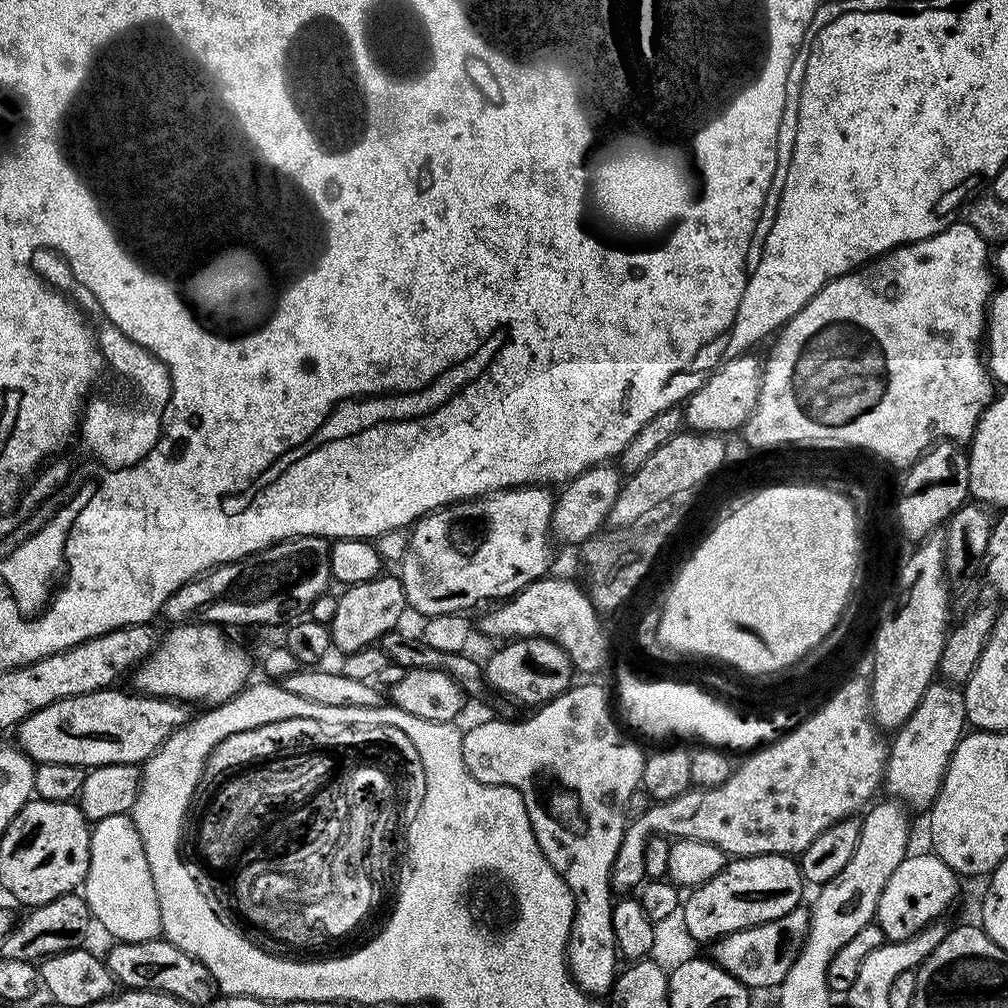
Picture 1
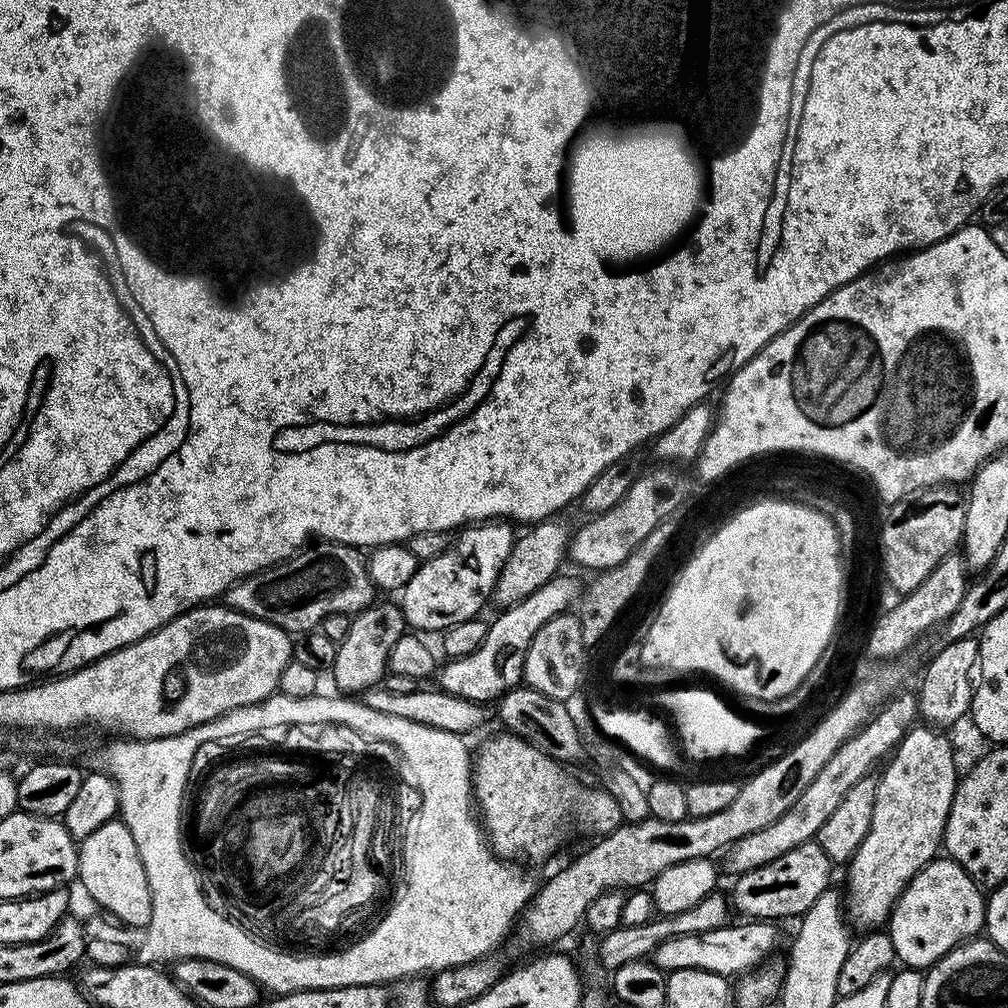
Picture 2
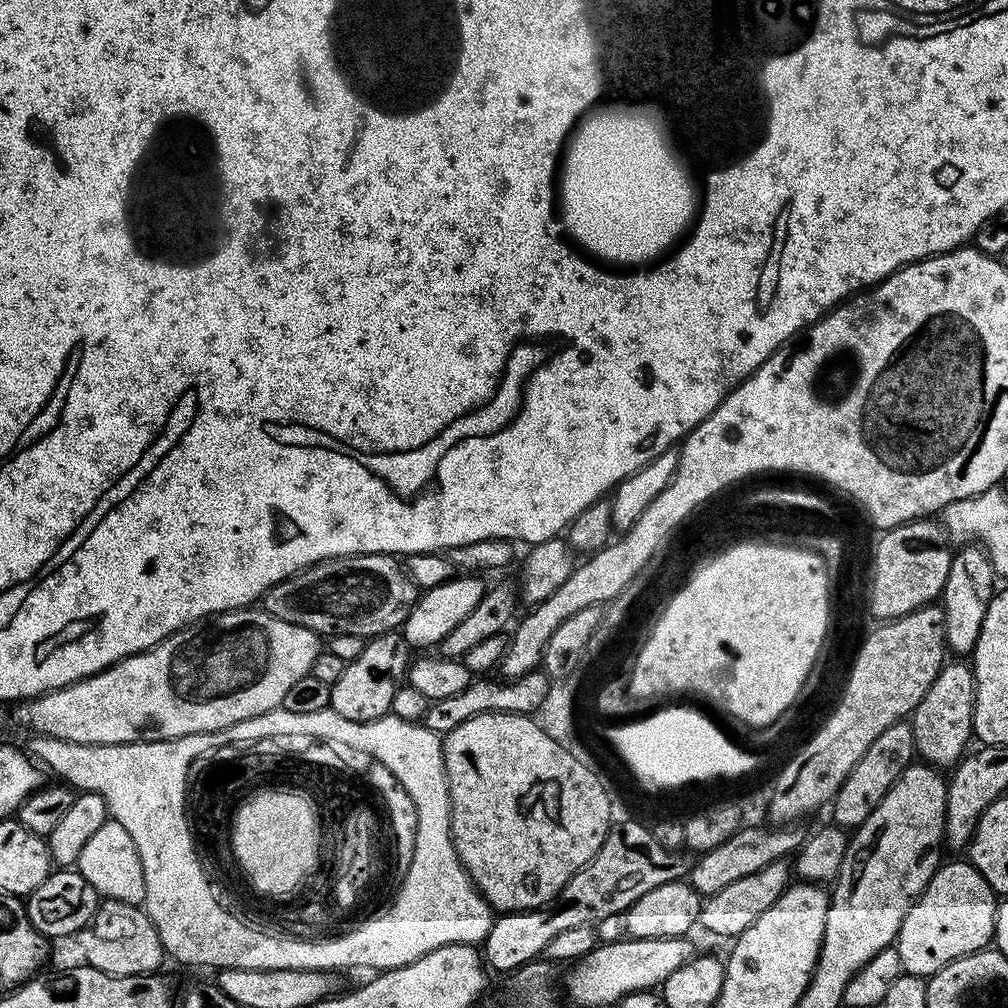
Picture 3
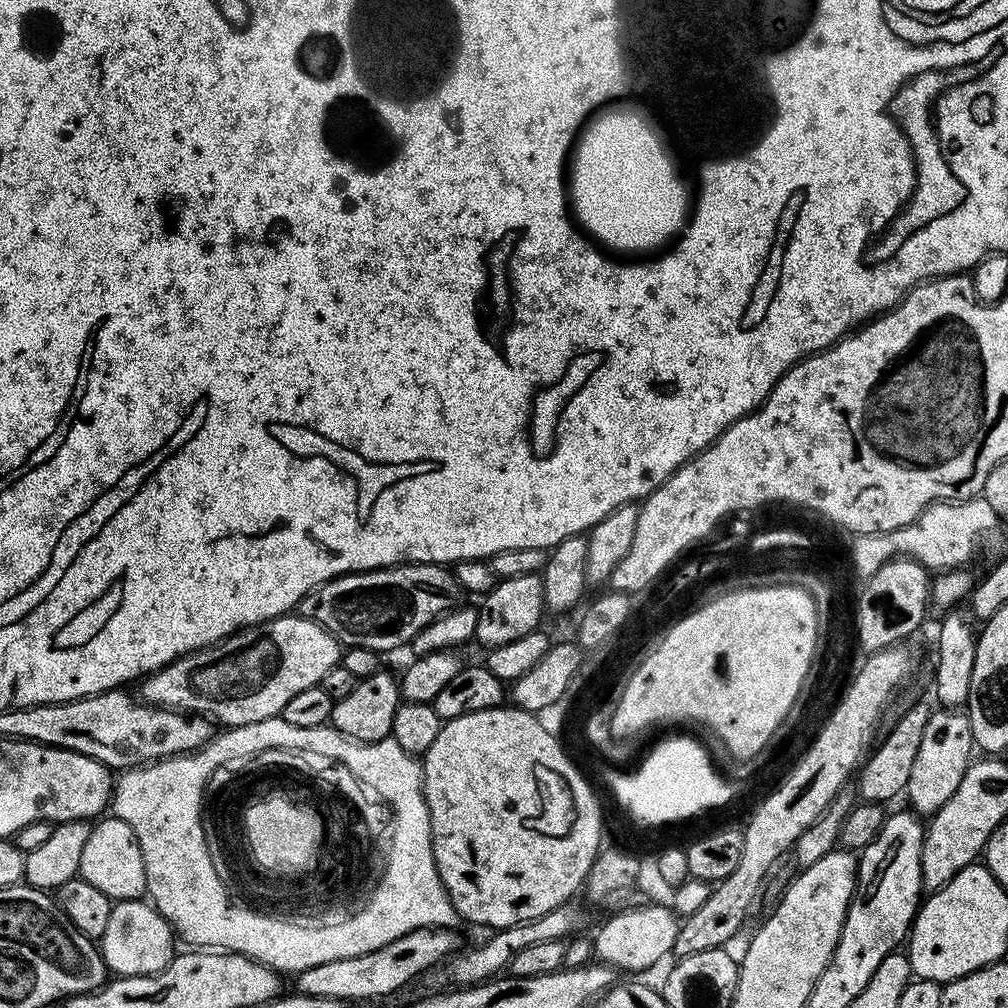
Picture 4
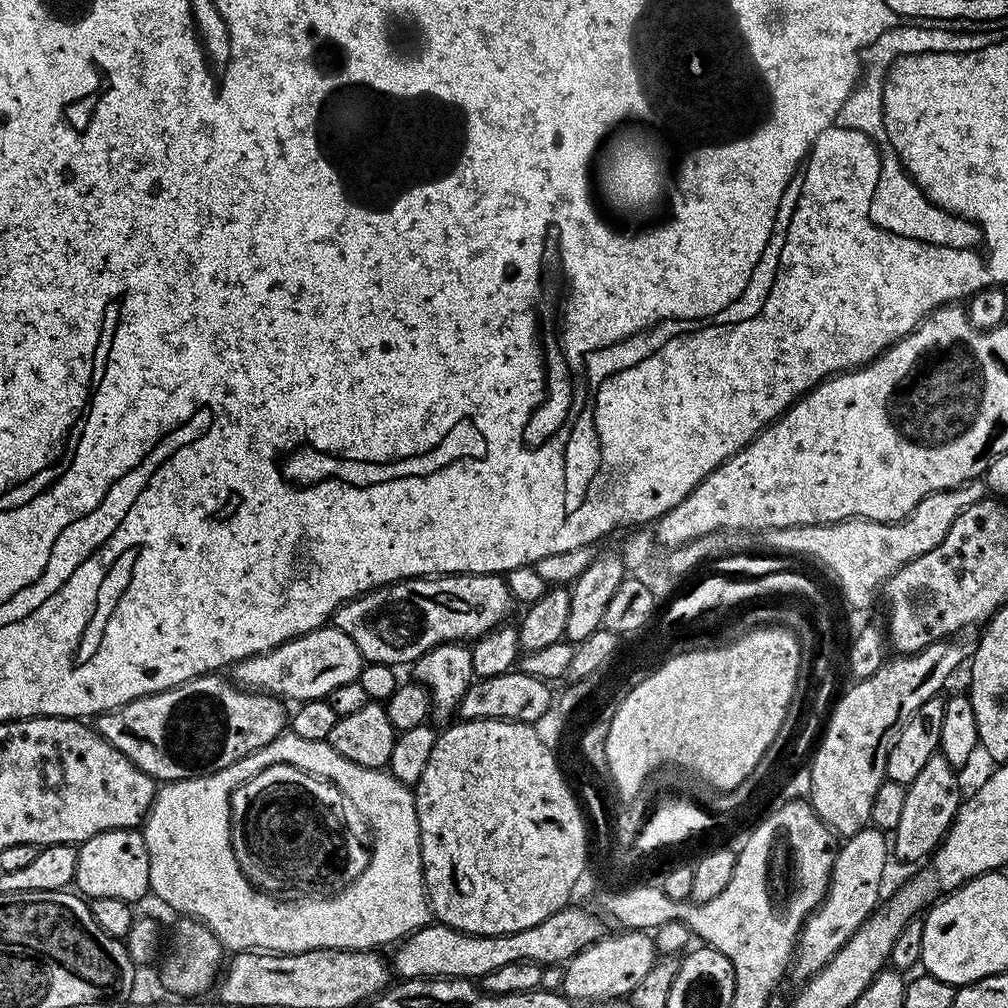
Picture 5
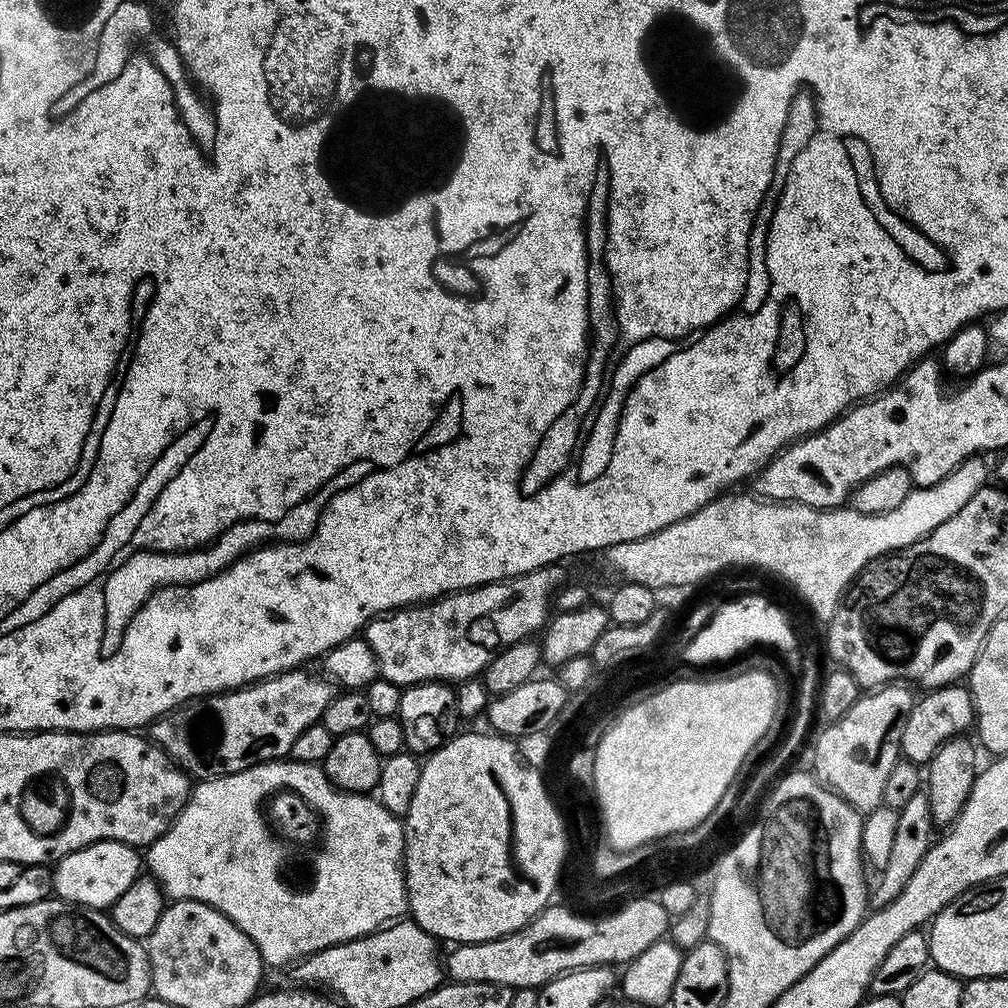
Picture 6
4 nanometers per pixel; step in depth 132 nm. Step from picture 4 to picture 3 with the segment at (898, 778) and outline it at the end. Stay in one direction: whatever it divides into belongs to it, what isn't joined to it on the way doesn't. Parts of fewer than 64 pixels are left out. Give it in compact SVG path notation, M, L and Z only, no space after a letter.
M907 719L894 722L894 726L882 730L882 734L870 742L866 754L858 758L854 770L850 770L846 782L842 782L836 797L830 801L831 819L845 830L859 828L862 822L866 822L866 818L870 818L870 814L874 814L878 802L886 798L890 786L894 786L894 782L898 782L901 774L914 763L915 756L914 730Z

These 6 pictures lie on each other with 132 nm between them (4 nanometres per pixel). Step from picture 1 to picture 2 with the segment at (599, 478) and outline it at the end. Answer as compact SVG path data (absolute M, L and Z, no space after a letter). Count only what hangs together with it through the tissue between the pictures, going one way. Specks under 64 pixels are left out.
M549 518L533 523L529 527L532 529L521 540L519 537L513 543L510 554L498 574L496 589L491 594L491 599L497 600L501 609L522 602L522 598L534 594L534 590L538 590L538 586L546 586L546 582L550 582L553 576L561 571L560 563L565 563L568 551L570 528L559 524L558 521L559 519Z

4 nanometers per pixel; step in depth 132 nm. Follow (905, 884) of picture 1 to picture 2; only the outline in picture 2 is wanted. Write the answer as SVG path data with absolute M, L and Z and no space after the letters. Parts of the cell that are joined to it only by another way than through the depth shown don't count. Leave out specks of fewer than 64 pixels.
M937 858L923 868L906 886L888 917L886 931L894 942L896 959L909 968L927 970L950 950L971 940L985 927L986 896L950 858Z

